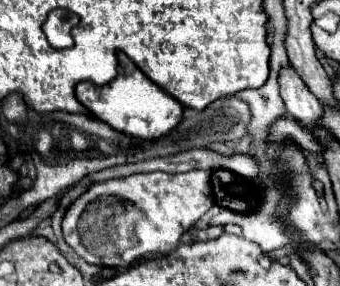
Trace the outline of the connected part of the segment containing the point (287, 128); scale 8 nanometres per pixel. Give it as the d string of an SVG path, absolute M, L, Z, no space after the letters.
M281 118L277 120L273 126L271 126L271 136L273 142L279 142L279 140L291 140L291 142L297 142L299 146L303 146L305 150L313 150L317 156L321 156L321 146L319 142L313 138L313 132L311 130L305 130L303 126L299 126L295 120L291 118Z

